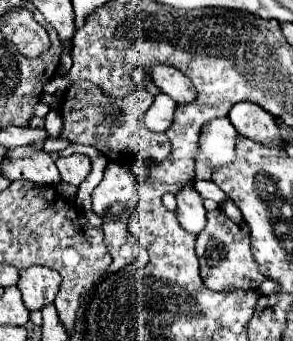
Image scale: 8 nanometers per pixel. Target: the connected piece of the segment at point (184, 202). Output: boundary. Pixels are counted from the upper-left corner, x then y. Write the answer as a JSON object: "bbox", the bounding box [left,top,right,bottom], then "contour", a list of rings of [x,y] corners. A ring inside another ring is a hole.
{"bbox":[176,183,206,235],"contour":[[[188,183],[176,193],[176,201],[178,201],[176,215],[178,215],[180,225],[188,233],[198,235],[206,225],[206,209],[202,205],[200,193],[194,189],[192,183]]]}

